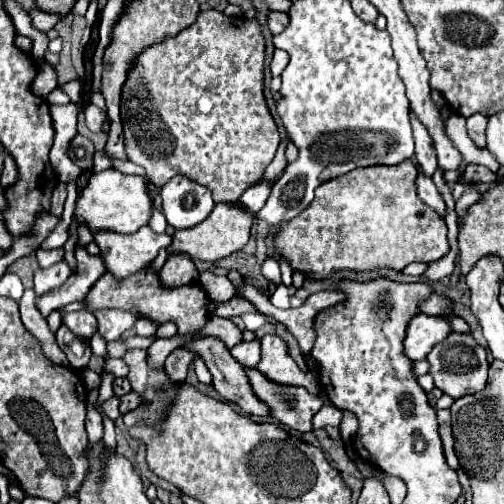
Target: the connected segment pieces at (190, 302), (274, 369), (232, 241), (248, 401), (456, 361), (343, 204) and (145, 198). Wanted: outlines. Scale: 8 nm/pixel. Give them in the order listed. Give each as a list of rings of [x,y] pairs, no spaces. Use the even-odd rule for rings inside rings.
[[[147,266],[145,270],[139,270],[137,274],[129,276],[125,282],[113,282],[111,274],[103,274],[95,286],[91,288],[91,292],[87,294],[87,308],[91,308],[91,312],[99,310],[99,308],[119,308],[119,310],[133,310],[139,316],[145,318],[153,318],[159,322],[177,322],[179,326],[179,334],[191,334],[193,330],[199,330],[205,324],[207,318],[207,310],[205,310],[205,302],[207,302],[207,292],[201,286],[181,286],[175,290],[163,288],[159,284],[159,274],[153,272],[151,266]]]
[[[275,334],[261,338],[261,360],[255,368],[275,384],[303,386],[309,392],[319,392],[317,374],[299,370],[295,360],[289,356],[285,342]]]
[[[217,204],[213,208],[213,212],[209,214],[209,218],[205,218],[205,222],[189,228],[189,230],[175,230],[175,234],[171,236],[171,244],[167,246],[167,254],[187,254],[191,260],[219,260],[225,258],[237,250],[241,250],[247,240],[249,240],[249,232],[251,232],[251,224],[253,224],[253,214],[245,214],[241,212],[241,208],[237,204]]]
[[[197,339],[184,348],[195,350],[205,360],[209,372],[213,374],[213,386],[225,400],[237,404],[245,414],[271,416],[271,408],[255,396],[243,366],[233,362],[233,356],[229,354],[227,346],[221,344],[221,340]]]
[[[451,332],[443,342],[433,346],[433,350],[427,354],[427,362],[429,362],[429,374],[435,380],[435,386],[451,398],[461,398],[465,394],[475,394],[475,392],[485,388],[487,370],[489,370],[487,352],[485,352],[485,348],[481,348],[473,340],[471,334]]]
[[[405,160],[397,166],[367,166],[351,170],[341,178],[325,182],[317,188],[313,202],[293,220],[279,226],[279,232],[273,238],[275,252],[279,258],[285,258],[293,272],[301,272],[313,280],[327,280],[337,272],[353,270],[367,272],[373,268],[393,268],[403,270],[411,262],[433,262],[443,258],[449,252],[447,226],[445,220],[417,198],[415,188],[417,168],[411,160]]]
[[[109,168],[93,174],[87,186],[79,190],[73,218],[77,220],[77,224],[85,224],[91,230],[91,234],[103,232],[103,230],[133,234],[149,222],[151,210],[153,210],[153,202],[149,198],[149,192],[145,190],[145,180],[127,176],[115,168]]]

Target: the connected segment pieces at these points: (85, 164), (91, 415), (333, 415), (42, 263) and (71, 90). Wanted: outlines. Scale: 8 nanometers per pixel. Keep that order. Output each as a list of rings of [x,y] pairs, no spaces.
[[[77,134],[71,142],[69,142],[69,150],[67,150],[69,158],[81,168],[81,170],[87,170],[93,166],[93,154],[95,154],[95,148],[93,148],[93,142],[81,134]]]
[[[87,408],[87,434],[91,444],[97,444],[103,440],[103,418],[93,408]]]
[[[323,406],[315,418],[313,418],[313,428],[325,428],[325,426],[339,426],[343,418],[343,410],[335,408],[335,406]]]
[[[38,248],[36,250],[36,257],[40,268],[47,268],[53,264],[59,262],[63,258],[63,250],[53,249],[53,250],[43,250]]]
[[[79,79],[61,85],[59,88],[70,97],[71,102],[78,103],[81,95],[81,82]]]

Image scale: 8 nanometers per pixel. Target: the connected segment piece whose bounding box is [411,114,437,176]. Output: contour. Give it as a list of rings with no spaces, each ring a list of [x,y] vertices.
[[[411,114],[411,122],[413,122],[413,134],[415,134],[415,158],[423,174],[433,176],[433,172],[437,170],[437,156],[435,156],[429,132],[425,130],[425,126],[421,126],[421,122],[417,122],[417,118],[413,118],[413,114]]]

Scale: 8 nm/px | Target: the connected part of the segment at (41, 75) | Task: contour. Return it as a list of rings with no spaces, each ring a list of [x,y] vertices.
[[[45,62],[45,64],[39,66],[39,72],[37,72],[37,76],[35,76],[33,84],[31,84],[31,90],[33,90],[35,96],[47,98],[47,94],[49,94],[51,90],[55,90],[55,88],[57,88],[57,74],[55,74],[55,70]]]

